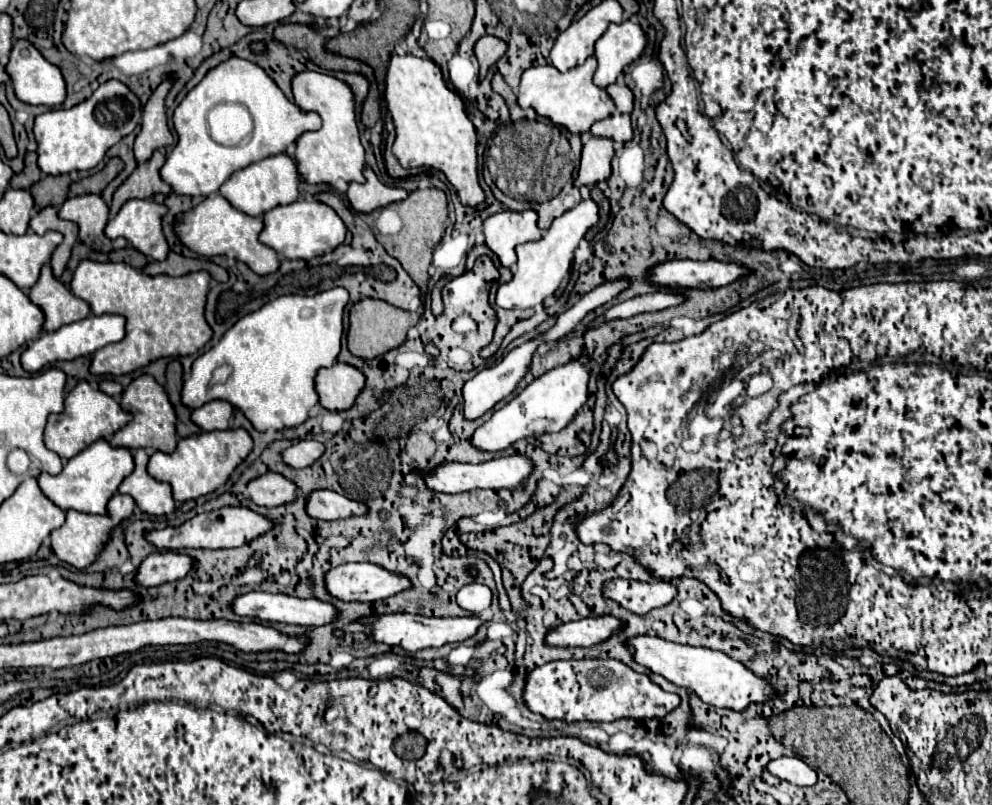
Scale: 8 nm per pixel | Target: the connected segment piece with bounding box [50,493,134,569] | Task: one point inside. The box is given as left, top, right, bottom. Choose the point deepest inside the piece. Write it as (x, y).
(79, 541)

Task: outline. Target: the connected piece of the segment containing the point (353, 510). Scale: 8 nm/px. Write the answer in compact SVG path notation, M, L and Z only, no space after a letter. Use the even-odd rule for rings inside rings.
M314 491L308 497L306 511L310 517L330 521L330 519L348 519L354 515L366 515L368 507L362 501L348 499L334 491Z

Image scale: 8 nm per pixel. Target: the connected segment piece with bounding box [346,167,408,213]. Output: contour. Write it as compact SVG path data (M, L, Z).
M366 167L364 177L366 177L364 185L350 183L348 193L346 193L350 205L360 213L372 213L374 209L386 207L390 203L396 203L396 201L402 201L408 197L408 193L404 189L386 187L384 183L380 183L370 167Z

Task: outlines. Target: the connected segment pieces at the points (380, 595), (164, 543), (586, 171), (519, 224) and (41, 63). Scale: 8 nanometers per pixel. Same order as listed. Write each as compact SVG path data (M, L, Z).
M344 563L326 573L326 587L342 601L380 601L410 589L410 579L374 563Z
M222 507L216 511L200 513L192 517L190 521L182 523L180 527L166 527L160 531L150 531L148 539L158 549L182 549L182 547L206 547L206 549L224 549L224 547L240 547L252 539L258 539L260 535L266 535L270 529L274 529L274 521L254 513L246 507Z
M590 137L582 149L582 161L578 179L574 181L576 187L594 185L606 181L610 177L610 161L614 157L614 141L604 137Z
M500 211L484 221L486 245L498 255L504 267L516 265L516 245L538 241L542 231L536 225L538 215L528 211Z
M14 41L12 47L12 55L10 55L10 63L6 67L6 73L12 79L14 85L14 93L22 103L30 103L30 105L48 105L48 107L56 107L62 105L66 99L66 83L62 79L62 73L56 65L48 63L38 51L36 47L32 47L32 43L28 41Z

